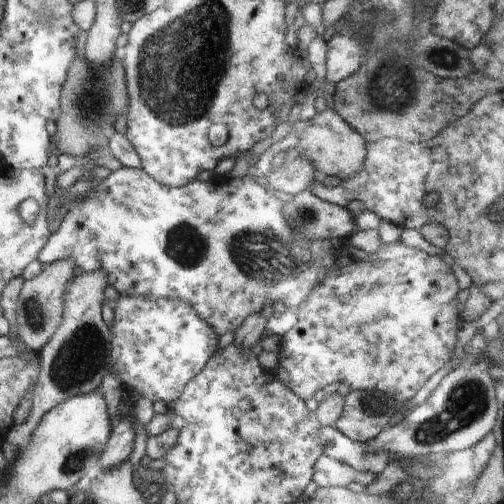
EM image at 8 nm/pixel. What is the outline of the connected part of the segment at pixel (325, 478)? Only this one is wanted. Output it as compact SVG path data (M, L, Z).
M322 453L314 463L312 480L319 487L348 487L352 482L366 486L375 479L369 472L358 472L351 466L338 462Z

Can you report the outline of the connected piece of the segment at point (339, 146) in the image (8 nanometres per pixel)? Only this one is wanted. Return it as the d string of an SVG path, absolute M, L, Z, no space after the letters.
M324 110L320 114L316 114L314 118L308 120L307 128L304 132L300 132L300 148L307 152L310 160L314 162L314 166L318 170L322 170L328 176L340 176L340 178L350 178L354 176L364 162L366 156L366 148L364 148L364 140L358 132L354 132L336 112L332 110Z

